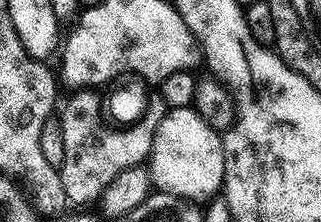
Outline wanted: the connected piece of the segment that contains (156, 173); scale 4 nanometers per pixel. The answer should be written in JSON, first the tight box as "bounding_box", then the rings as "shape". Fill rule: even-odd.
{"bounding_box":[149,106,225,201],"shape":[[[194,106],[173,107],[159,122],[149,156],[151,182],[167,195],[207,201],[220,194],[225,173],[223,137],[197,114]]]}

